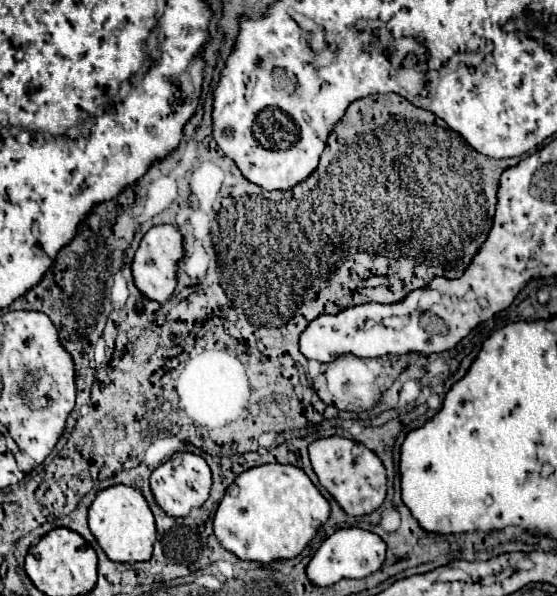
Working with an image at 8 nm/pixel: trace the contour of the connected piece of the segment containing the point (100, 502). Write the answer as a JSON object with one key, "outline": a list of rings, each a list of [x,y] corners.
{"outline":[[[111,486],[101,490],[89,508],[89,528],[107,558],[113,562],[145,562],[153,554],[153,544],[157,540],[155,518],[143,494],[131,486]]]}

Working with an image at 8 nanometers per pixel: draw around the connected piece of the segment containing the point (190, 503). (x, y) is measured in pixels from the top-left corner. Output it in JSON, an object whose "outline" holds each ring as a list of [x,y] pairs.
{"outline":[[[189,452],[173,454],[171,460],[155,468],[151,474],[151,492],[157,504],[171,518],[185,518],[193,508],[199,508],[209,498],[209,490],[211,490],[211,470],[207,462],[197,454]]]}

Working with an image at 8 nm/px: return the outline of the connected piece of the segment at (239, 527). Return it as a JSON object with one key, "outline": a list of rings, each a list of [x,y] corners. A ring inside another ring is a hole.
{"outline":[[[265,464],[237,476],[215,514],[215,536],[241,560],[273,562],[299,556],[329,518],[329,502],[297,466]]]}

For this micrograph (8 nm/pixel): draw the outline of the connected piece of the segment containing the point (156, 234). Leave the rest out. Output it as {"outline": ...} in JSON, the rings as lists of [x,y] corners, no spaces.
{"outline":[[[165,224],[165,226],[155,226],[151,228],[143,240],[141,240],[141,246],[133,258],[133,280],[135,280],[135,286],[151,300],[157,300],[157,302],[165,302],[175,286],[177,286],[177,262],[181,260],[183,256],[183,236],[181,232],[171,226],[171,224]]]}

